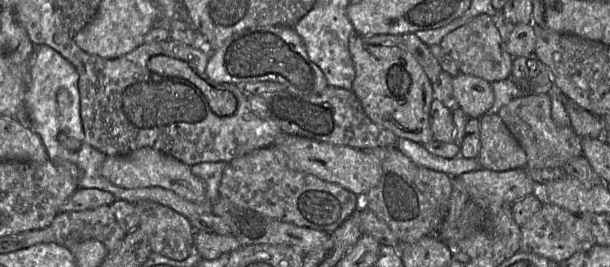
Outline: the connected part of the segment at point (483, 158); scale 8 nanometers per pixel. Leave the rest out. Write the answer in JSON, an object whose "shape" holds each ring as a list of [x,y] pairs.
{"shape":[[[486,113],[480,118],[480,151],[477,161],[482,168],[492,171],[526,167],[524,149],[497,114]]]}

